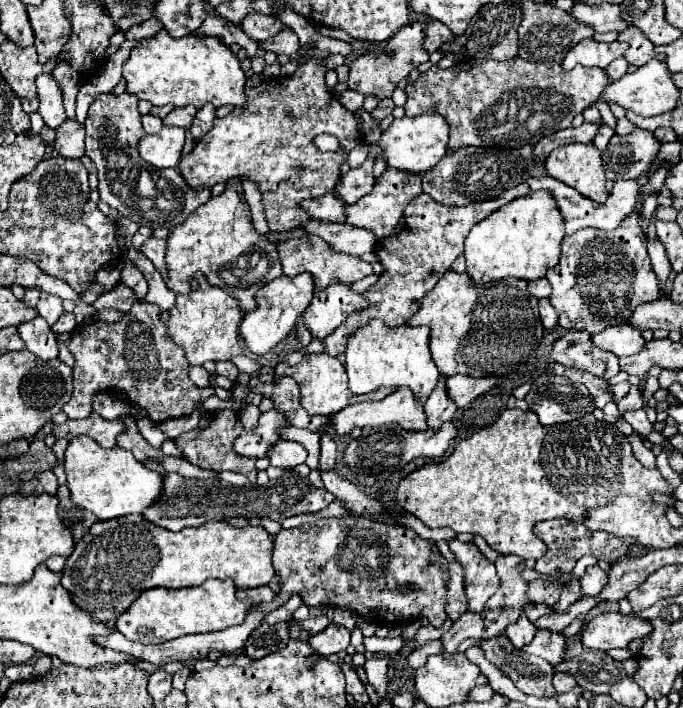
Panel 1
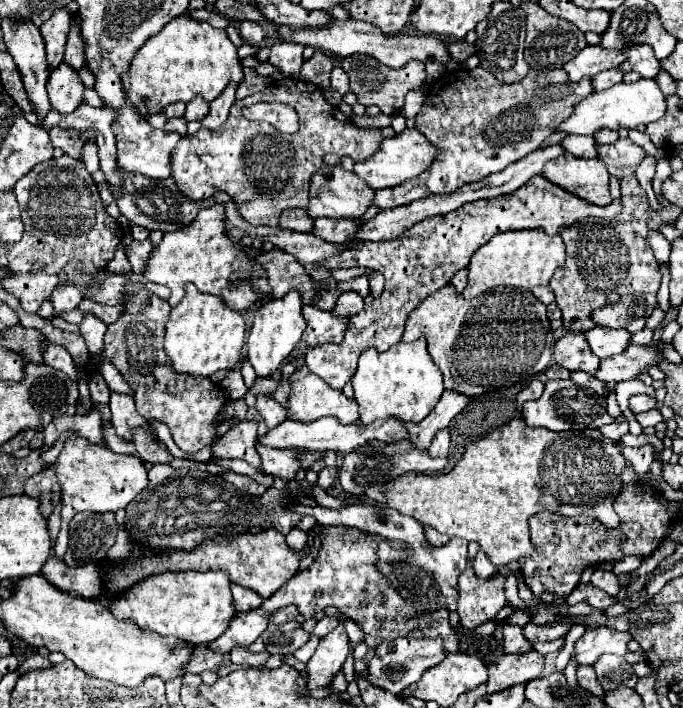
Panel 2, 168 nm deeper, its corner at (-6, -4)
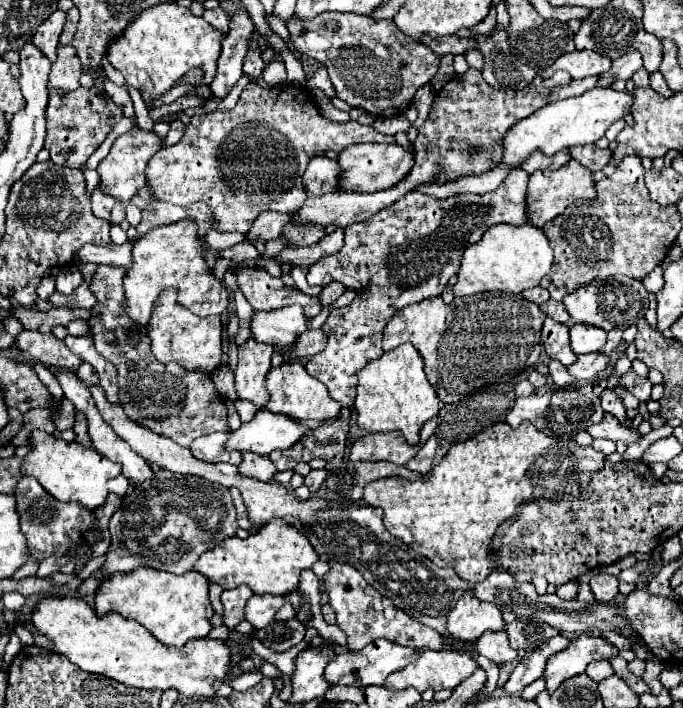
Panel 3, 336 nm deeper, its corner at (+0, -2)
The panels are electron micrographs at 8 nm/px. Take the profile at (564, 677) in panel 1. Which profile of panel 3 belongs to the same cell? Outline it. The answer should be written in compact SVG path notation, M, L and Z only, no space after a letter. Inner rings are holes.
M598 660L598 662L592 662L592 664L586 668L586 674L588 674L590 678L594 678L594 682L600 682L600 680L612 676L614 670L612 670L612 666L610 666L608 660Z

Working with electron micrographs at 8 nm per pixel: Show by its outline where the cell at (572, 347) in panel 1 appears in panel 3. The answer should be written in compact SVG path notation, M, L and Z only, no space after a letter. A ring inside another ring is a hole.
M552 318L544 320L544 326L542 326L542 346L544 346L546 354L552 360L562 362L564 366L570 366L570 362L576 360L576 356L570 350L568 326L566 324L558 324Z

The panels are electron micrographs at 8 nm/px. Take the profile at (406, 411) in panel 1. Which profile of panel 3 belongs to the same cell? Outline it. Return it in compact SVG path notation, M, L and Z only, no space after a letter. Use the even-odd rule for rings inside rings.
M258 410L250 422L244 422L234 430L226 442L226 450L250 450L268 456L272 450L290 448L298 438L306 434L306 426L296 424L286 414L274 414L270 410Z

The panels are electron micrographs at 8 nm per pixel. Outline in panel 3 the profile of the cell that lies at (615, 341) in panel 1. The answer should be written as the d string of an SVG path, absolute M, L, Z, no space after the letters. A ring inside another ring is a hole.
M574 324L570 326L570 346L576 356L598 352L606 342L606 332L602 328L586 326L586 324Z

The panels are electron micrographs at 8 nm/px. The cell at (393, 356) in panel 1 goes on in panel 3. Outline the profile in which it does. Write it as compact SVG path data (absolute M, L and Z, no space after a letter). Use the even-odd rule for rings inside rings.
M402 344L396 350L384 352L382 358L370 362L358 372L358 396L356 396L356 426L366 432L400 430L410 446L420 442L420 428L434 418L440 410L440 400L434 388L428 384L422 356L410 344Z

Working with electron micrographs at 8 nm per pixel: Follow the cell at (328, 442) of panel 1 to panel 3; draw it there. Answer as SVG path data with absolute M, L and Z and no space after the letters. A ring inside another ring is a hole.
M312 470L306 478L304 478L304 484L308 486L308 490L314 494L318 488L320 488L320 484L324 482L324 478L328 476L328 472L326 470Z

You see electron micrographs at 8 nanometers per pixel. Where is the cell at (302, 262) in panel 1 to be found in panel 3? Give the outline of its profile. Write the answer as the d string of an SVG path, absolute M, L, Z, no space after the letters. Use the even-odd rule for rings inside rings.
M262 268L236 270L236 282L240 292L246 296L246 300L254 310L276 310L276 308L300 304L304 308L306 318L314 318L320 312L318 298L288 288L280 278L270 276Z

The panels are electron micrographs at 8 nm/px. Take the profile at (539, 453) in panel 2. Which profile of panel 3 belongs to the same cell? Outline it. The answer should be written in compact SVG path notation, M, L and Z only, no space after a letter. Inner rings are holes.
M496 422L484 428L480 434L456 442L442 456L442 460L426 474L414 482L404 478L384 478L370 482L364 488L364 502L384 510L384 526L394 536L406 542L414 552L432 560L436 566L452 566L456 574L468 584L482 582L496 566L490 560L490 538L496 528L514 514L514 510L528 498L558 498L562 494L578 494L578 484L588 482L594 470L602 468L606 460L604 454L590 448L578 448L574 440L554 442L554 438L534 430L530 424L520 424L518 428L506 422Z

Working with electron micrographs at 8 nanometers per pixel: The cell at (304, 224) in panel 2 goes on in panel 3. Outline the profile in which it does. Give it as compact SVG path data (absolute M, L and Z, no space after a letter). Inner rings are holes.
M260 214L254 222L254 226L250 228L250 232L246 234L246 240L256 244L256 242L268 242L278 238L278 234L282 232L282 228L290 222L290 216L286 214Z

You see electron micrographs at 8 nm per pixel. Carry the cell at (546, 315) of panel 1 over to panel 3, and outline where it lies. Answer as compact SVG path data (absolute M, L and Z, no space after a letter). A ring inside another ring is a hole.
M548 300L546 304L540 306L540 310L542 310L546 316L550 316L552 320L556 320L556 322L568 322L568 320L570 320L570 314L568 314L566 308L562 306L562 302Z

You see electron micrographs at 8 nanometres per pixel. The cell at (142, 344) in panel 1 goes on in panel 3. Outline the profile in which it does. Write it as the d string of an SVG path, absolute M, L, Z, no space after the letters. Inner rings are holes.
M98 266L90 290L96 296L92 316L88 320L96 350L110 360L118 370L118 396L120 404L126 410L126 416L154 434L166 436L180 446L190 446L194 438L212 434L212 432L230 432L226 404L214 388L210 376L202 372L188 374L178 364L160 364L150 352L150 338L146 338L146 326L134 326L124 314L124 294L122 278L126 270L118 266ZM174 418L174 424L168 428L166 420Z

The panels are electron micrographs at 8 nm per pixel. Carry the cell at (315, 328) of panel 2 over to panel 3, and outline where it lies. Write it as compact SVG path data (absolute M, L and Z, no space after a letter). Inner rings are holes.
M286 306L270 312L254 312L250 318L250 332L256 342L266 342L278 348L292 346L306 330L308 318L300 306Z

